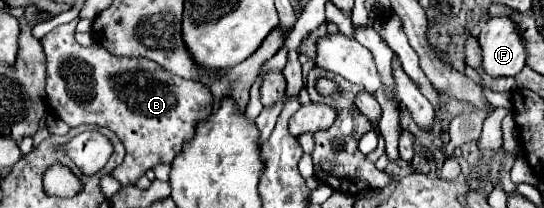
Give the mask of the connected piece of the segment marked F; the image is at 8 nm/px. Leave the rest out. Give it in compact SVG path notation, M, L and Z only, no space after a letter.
M507 16L489 18L479 34L483 68L489 76L515 76L527 64L523 34Z

